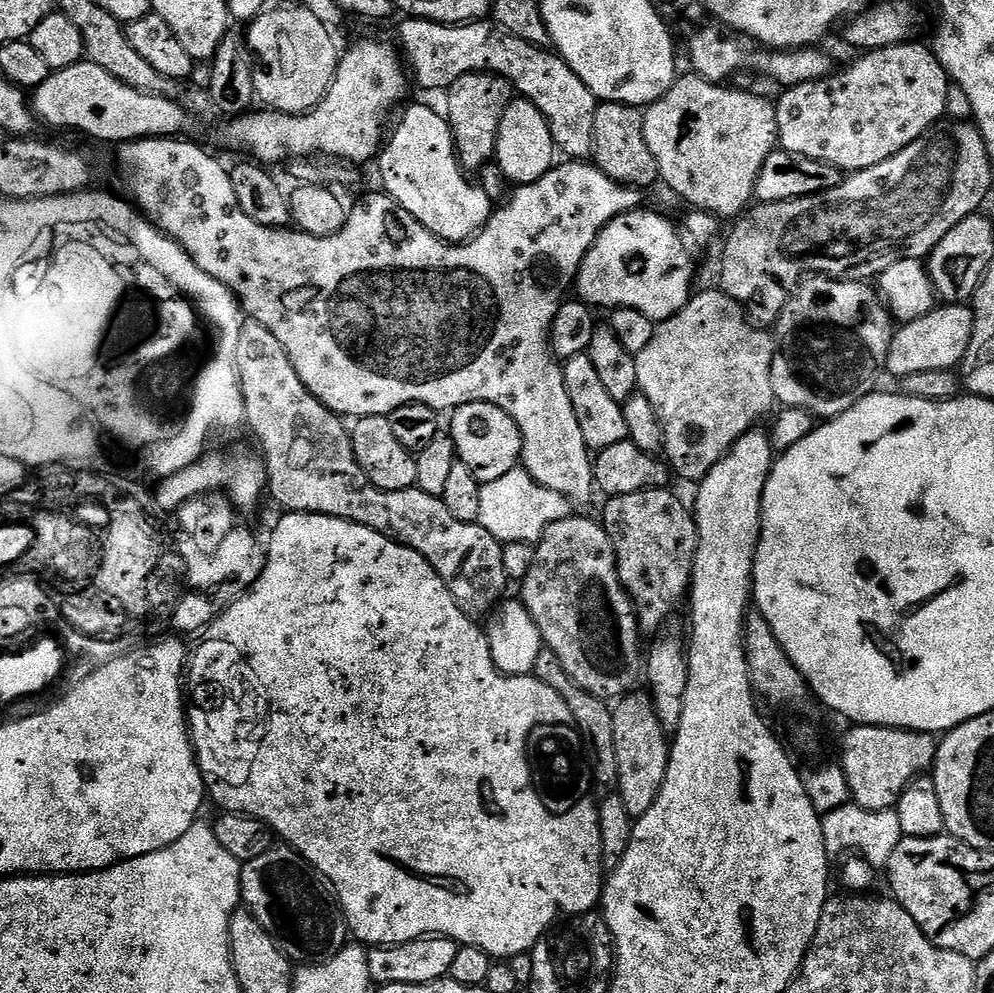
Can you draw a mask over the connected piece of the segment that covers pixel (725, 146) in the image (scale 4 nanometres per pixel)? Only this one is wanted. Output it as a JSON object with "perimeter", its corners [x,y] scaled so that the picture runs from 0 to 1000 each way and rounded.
{"perimeter":[[[699,75],[691,76],[685,76],[668,98],[647,110],[650,147],[658,155],[664,181],[672,184],[673,191],[685,197],[693,210],[721,220],[743,219],[758,204],[767,163],[782,152],[781,110],[776,100],[768,101],[757,93],[738,93],[734,87],[715,85]]]}

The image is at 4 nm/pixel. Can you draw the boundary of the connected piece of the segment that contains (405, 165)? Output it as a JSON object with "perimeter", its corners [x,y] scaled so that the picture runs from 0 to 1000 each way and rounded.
{"perimeter":[[[412,105],[380,154],[385,192],[442,242],[466,246],[495,219],[497,203],[486,189],[471,182],[474,180],[459,159],[459,145],[450,120],[427,105]]]}

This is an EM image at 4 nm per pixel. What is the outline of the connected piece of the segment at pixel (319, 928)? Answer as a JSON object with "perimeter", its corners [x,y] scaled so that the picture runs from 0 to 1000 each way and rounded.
{"perimeter":[[[279,849],[242,873],[241,904],[244,913],[276,945],[295,972],[326,971],[351,950],[350,926],[342,915],[338,895],[289,849]]]}

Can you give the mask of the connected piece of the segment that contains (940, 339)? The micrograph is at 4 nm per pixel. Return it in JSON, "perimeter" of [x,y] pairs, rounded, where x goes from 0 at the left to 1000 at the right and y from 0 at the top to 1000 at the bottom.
{"perimeter":[[[964,306],[942,308],[928,320],[902,331],[893,348],[891,364],[892,374],[897,374],[901,381],[928,373],[958,373],[969,364],[978,343],[978,316]]]}

